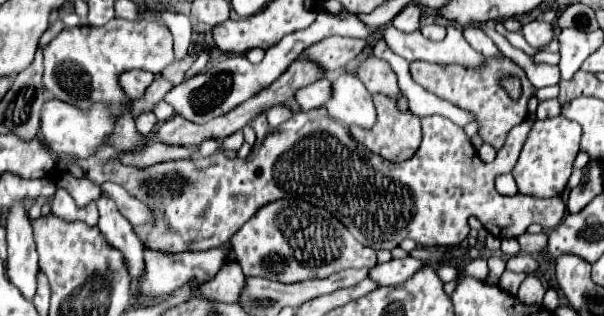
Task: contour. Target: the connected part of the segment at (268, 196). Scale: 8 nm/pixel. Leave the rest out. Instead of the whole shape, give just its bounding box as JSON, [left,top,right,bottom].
[80,108,564,252]

